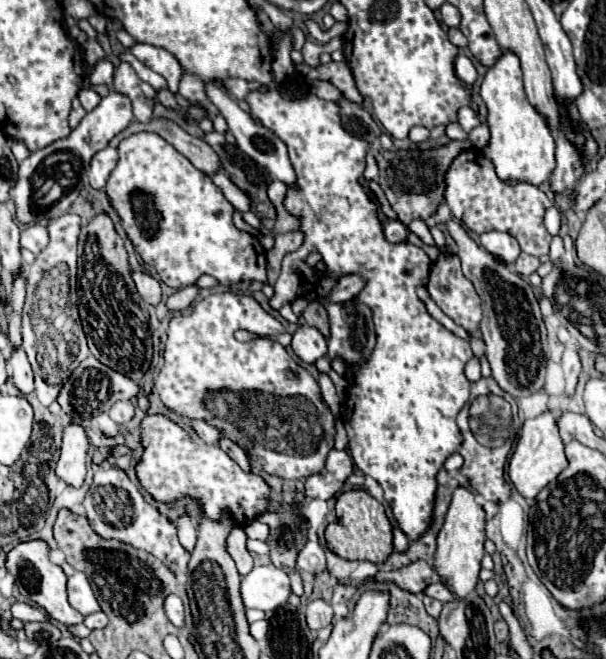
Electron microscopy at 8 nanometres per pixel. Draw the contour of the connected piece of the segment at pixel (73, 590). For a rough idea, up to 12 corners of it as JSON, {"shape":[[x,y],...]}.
{"shape":[[85,573],[67,581],[69,603],[81,615],[99,611]]}

